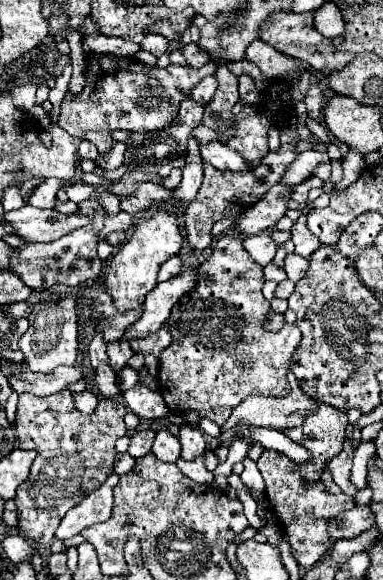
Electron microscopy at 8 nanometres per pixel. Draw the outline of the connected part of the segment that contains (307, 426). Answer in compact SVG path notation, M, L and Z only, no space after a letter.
M319 402L313 412L303 416L303 446L311 452L311 458L303 464L297 464L297 468L305 482L317 482L325 460L337 456L345 438L347 424L349 420L345 410L323 402Z

